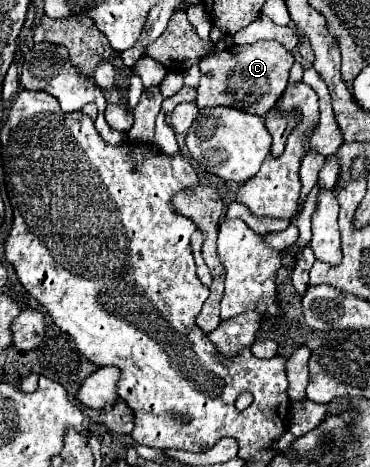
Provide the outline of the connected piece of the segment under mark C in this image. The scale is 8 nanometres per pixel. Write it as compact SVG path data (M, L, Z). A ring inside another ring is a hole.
M256 41L250 45L230 45L228 49L204 57L200 61L200 83L196 105L204 107L232 107L254 115L266 115L268 109L280 99L288 83L288 71L294 63L290 51L276 41Z

